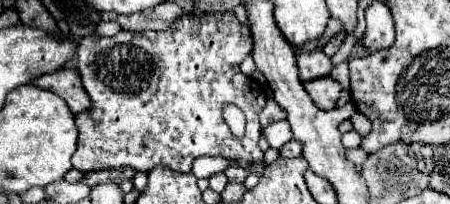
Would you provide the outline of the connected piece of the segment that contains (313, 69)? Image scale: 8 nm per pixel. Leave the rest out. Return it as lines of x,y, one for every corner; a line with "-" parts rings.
302,51
296,55
298,59
298,69
300,69
300,79
310,81
310,79
320,79
328,77
334,69
332,59
324,55
322,51

